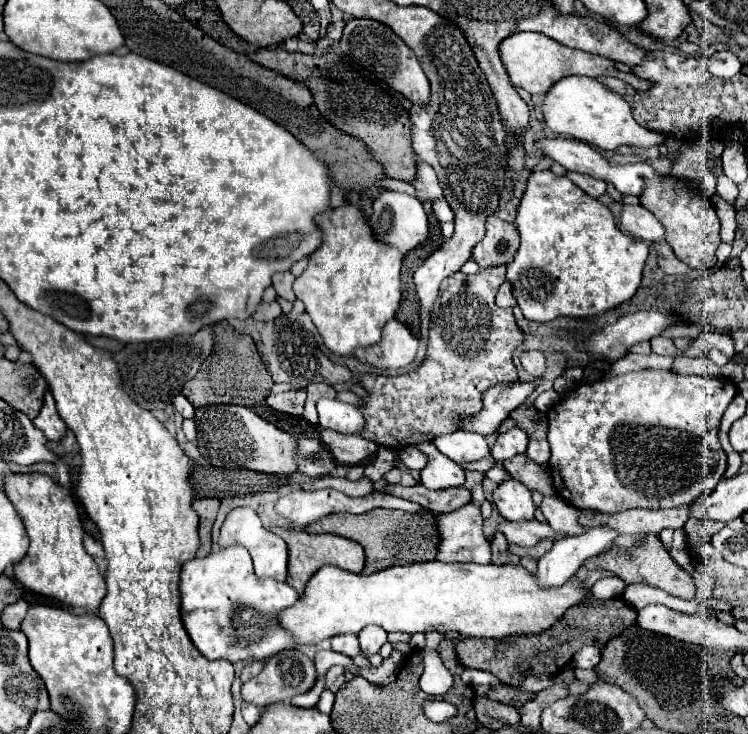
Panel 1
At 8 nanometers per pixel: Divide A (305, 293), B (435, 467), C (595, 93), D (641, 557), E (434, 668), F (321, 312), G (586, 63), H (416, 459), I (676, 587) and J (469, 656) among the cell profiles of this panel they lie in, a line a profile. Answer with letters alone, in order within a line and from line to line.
A F
B
C
D I
E
G
H
J

